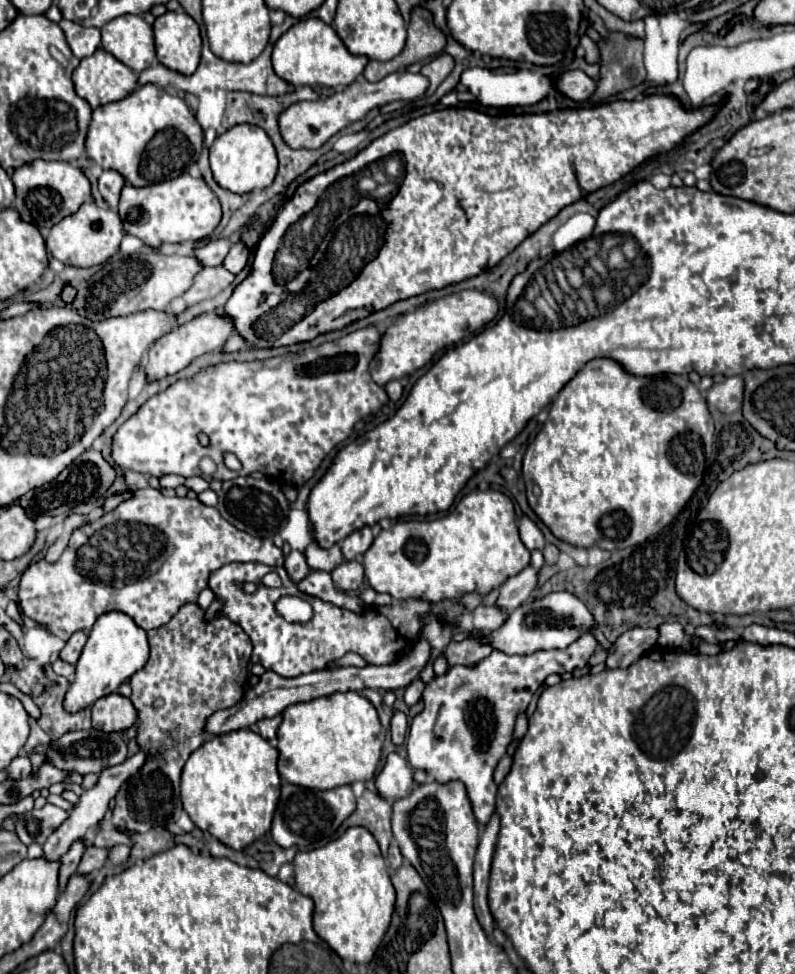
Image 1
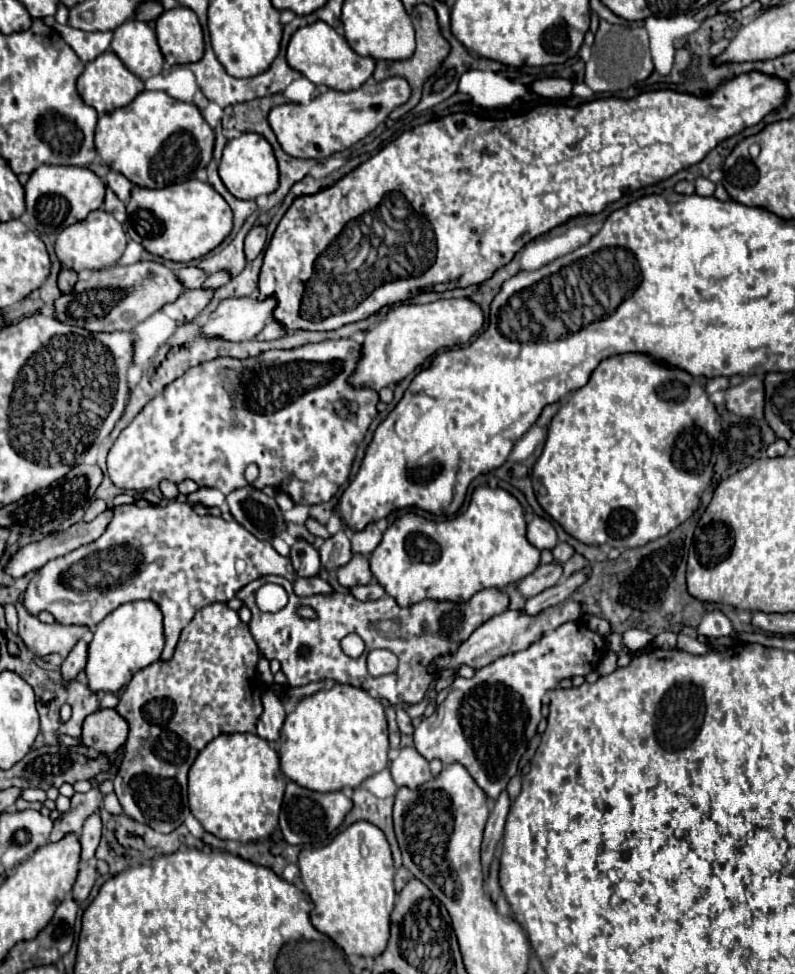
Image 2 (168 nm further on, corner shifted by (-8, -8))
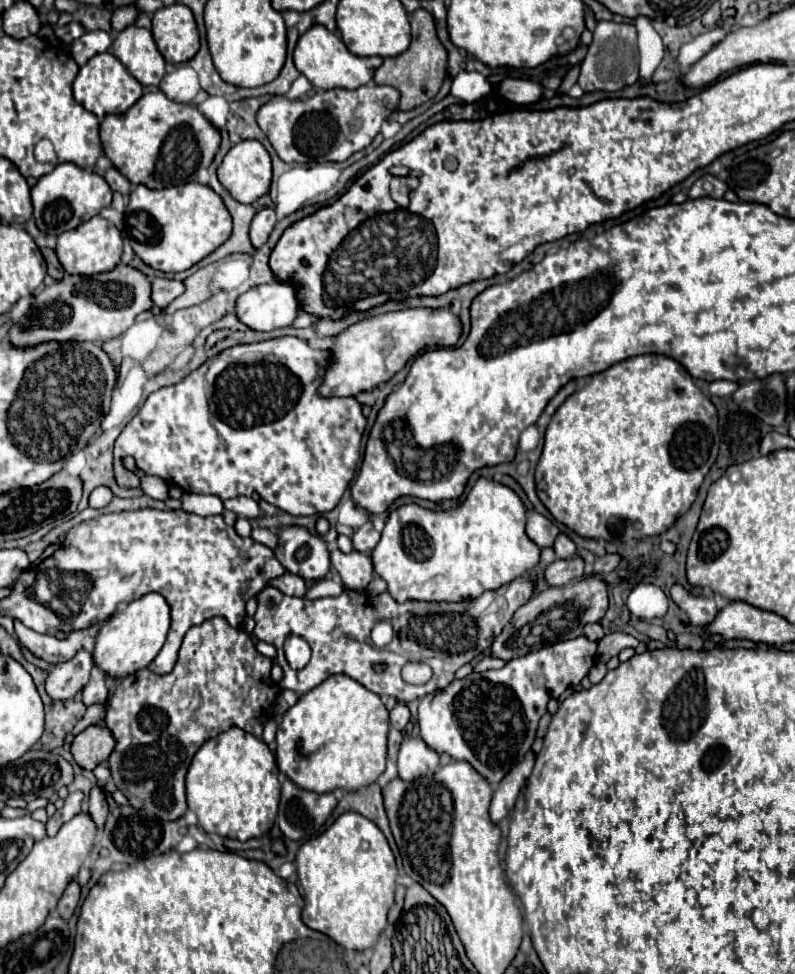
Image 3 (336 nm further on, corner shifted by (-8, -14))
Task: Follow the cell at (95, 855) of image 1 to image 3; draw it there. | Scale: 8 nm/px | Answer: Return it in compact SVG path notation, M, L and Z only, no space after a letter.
M72 881L68 887L66 887L66 891L64 891L64 895L62 895L62 899L60 899L60 903L58 903L58 913L62 915L62 919L70 919L72 915L74 915L74 909L78 907L78 901L80 901L80 885L76 883L76 881Z

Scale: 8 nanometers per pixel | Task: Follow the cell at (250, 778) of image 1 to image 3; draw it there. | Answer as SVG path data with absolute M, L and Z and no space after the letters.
M232 727L230 731L224 731L218 737L208 739L198 749L198 753L194 755L192 765L188 769L188 775L186 775L186 793L190 797L188 809L196 813L198 825L206 833L216 833L220 837L230 837L230 839L238 839L238 841L248 841L252 837L268 835L274 825L274 819L278 813L278 803L280 803L280 783L278 783L276 759L262 739L242 731L238 727Z

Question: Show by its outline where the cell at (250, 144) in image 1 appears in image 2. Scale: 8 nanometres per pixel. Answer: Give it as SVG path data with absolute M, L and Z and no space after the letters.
M242 133L240 137L228 141L218 173L228 191L238 199L256 199L258 195L270 195L278 189L278 165L274 151L270 143L256 133Z

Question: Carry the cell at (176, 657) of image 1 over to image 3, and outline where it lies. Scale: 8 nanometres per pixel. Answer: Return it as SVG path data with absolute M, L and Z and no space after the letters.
M214 617L186 633L172 673L156 675L150 669L140 669L138 673L122 679L108 703L104 723L116 739L116 747L108 759L110 773L116 787L128 797L130 805L134 809L150 811L162 821L178 821L186 813L184 779L196 751L212 735L220 735L232 725L252 733L254 737L262 735L268 721L266 703L274 703L280 693L280 685L270 677L270 669L272 661L256 651L248 633L240 627L230 627L230 623L222 617Z

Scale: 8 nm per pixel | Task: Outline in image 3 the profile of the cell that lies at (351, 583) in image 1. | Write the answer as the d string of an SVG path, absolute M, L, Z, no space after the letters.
M334 549L330 551L330 561L332 561L332 567L338 571L344 587L350 591L364 591L368 583L374 579L372 561L368 555L360 551L342 553Z

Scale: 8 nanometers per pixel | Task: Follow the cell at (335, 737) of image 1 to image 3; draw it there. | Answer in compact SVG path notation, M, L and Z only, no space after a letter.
M332 675L312 691L304 693L294 707L290 707L276 733L276 763L286 777L300 789L314 793L330 793L334 789L358 791L376 781L386 767L386 735L388 735L388 709L382 699L368 691L348 675Z

